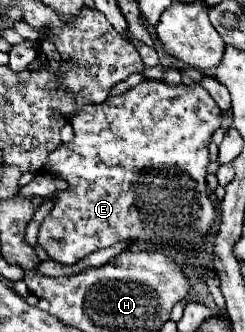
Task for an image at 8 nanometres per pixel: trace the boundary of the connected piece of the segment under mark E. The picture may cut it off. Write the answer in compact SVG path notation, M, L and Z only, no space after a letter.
M142 79L136 87L132 87L130 91L126 91L120 97L108 97L104 103L100 105L84 105L82 109L78 109L78 113L74 113L74 117L70 117L70 125L74 127L74 139L70 143L62 143L58 149L54 149L48 157L48 163L44 167L44 171L50 171L52 175L68 181L70 185L74 185L74 189L66 189L60 191L54 197L54 209L50 211L50 215L44 219L44 223L40 225L40 245L44 247L44 251L48 253L48 257L56 263L64 263L64 265L74 265L80 259L84 259L86 255L116 245L120 241L126 239L134 239L134 241L152 241L154 245L162 245L166 249L166 253L192 253L198 245L202 245L202 241L208 237L210 227L216 221L216 207L212 201L212 195L208 191L206 185L206 173L208 173L208 163L210 163L210 155L208 155L208 143L212 141L212 133L222 125L222 111L218 109L218 105L214 103L214 99L208 95L208 91L200 85L200 83L192 83L192 85L170 85L166 81L150 81L150 79Z

